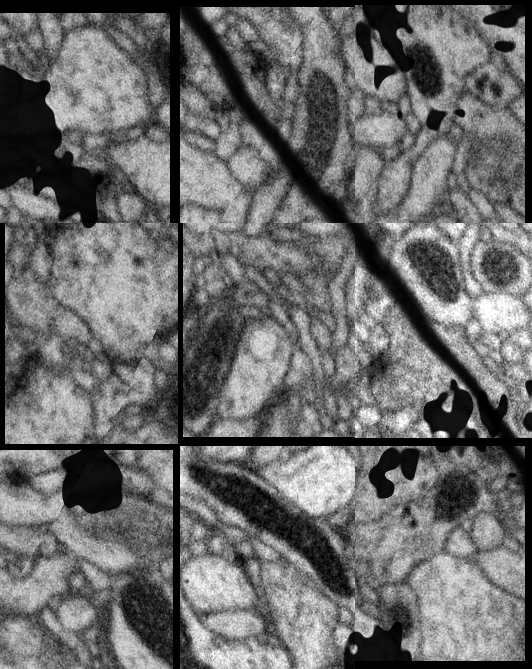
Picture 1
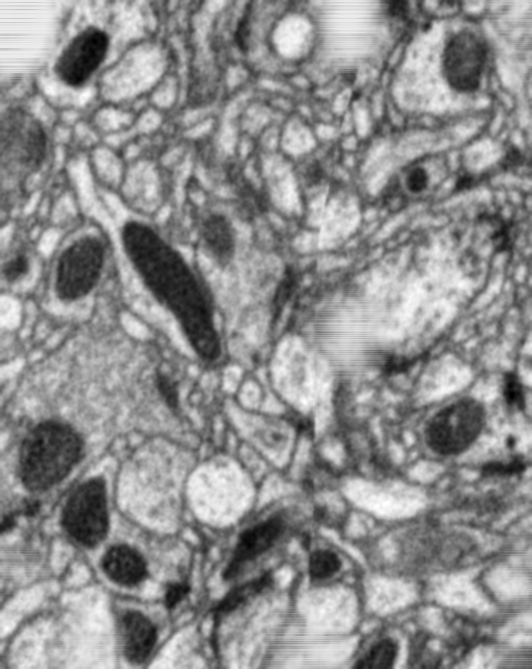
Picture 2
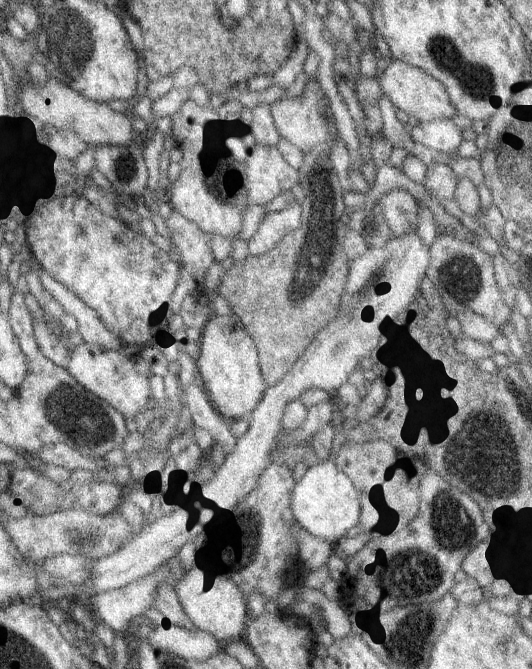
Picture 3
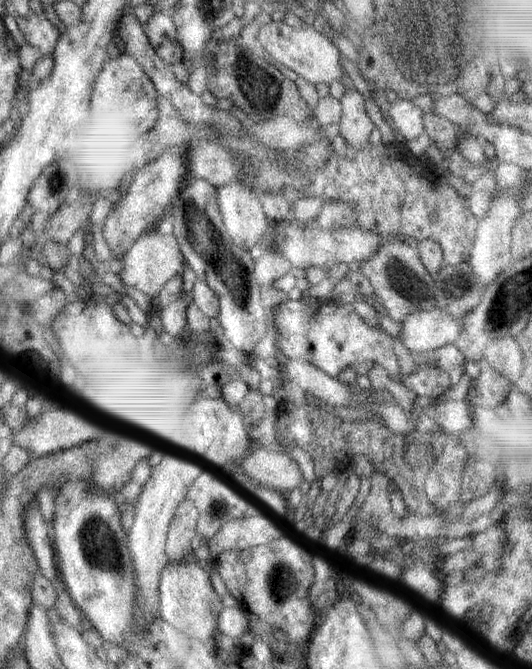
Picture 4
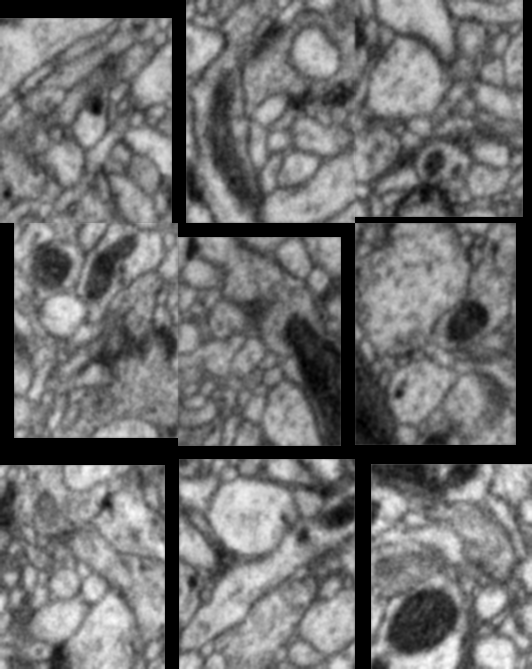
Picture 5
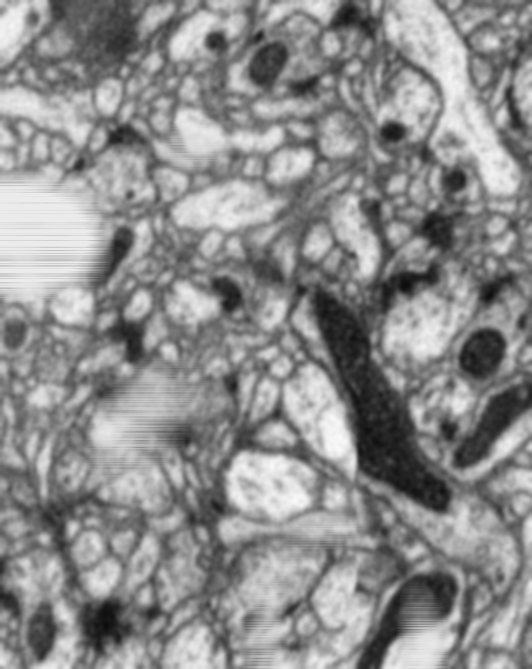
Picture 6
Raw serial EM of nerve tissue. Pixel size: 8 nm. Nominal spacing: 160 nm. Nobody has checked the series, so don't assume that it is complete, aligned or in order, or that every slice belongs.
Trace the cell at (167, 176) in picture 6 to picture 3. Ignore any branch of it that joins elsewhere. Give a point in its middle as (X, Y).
(440, 183)

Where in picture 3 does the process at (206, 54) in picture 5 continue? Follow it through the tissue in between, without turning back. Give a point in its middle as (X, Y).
(418, 95)

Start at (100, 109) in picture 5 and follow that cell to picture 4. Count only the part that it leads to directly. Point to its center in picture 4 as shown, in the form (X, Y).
(406, 122)

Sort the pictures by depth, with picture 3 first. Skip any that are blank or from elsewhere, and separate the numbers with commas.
3, 2, 1, 5, 6, 4

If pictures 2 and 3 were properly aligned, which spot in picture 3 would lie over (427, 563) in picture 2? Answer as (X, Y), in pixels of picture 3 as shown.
(102, 552)

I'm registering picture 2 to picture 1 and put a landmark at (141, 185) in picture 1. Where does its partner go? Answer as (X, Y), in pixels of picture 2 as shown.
(392, 183)

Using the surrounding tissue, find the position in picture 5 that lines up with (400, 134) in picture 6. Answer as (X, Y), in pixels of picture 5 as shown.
(391, 111)

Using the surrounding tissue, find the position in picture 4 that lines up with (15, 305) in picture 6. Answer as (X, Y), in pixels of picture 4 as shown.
(514, 328)

